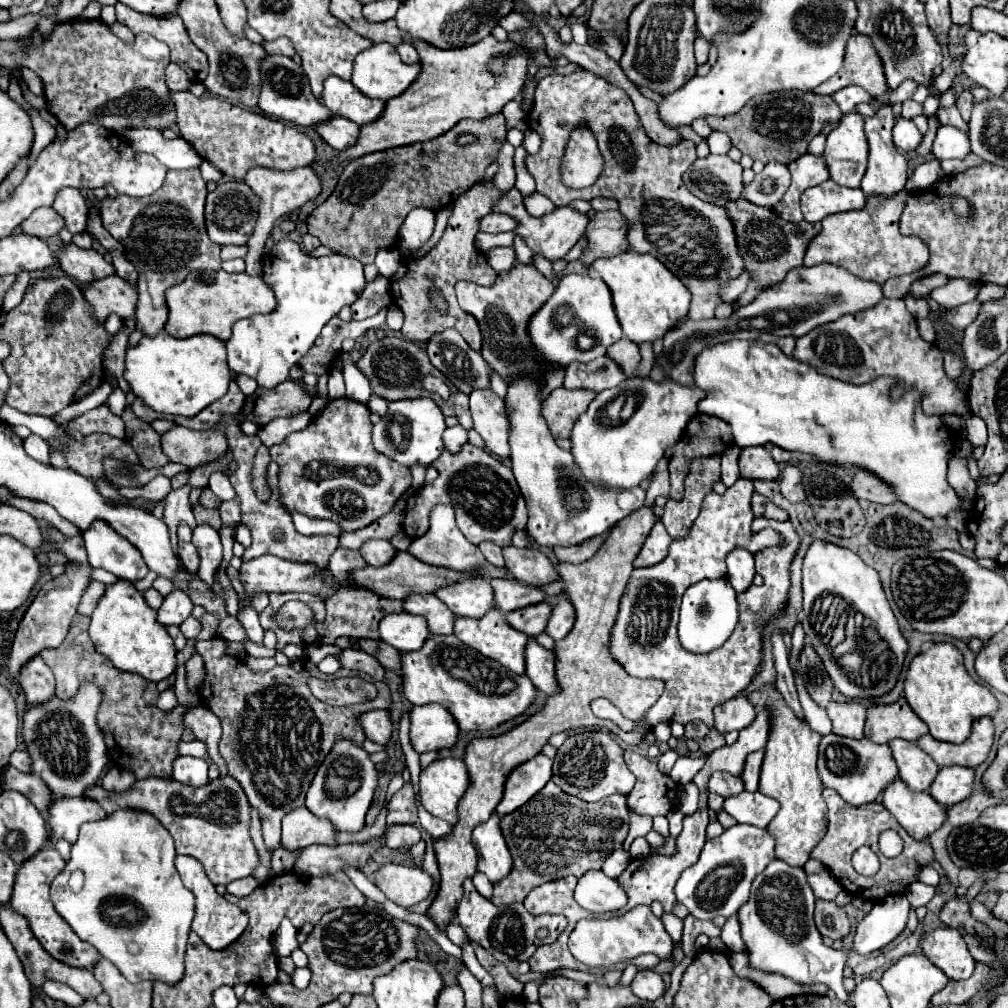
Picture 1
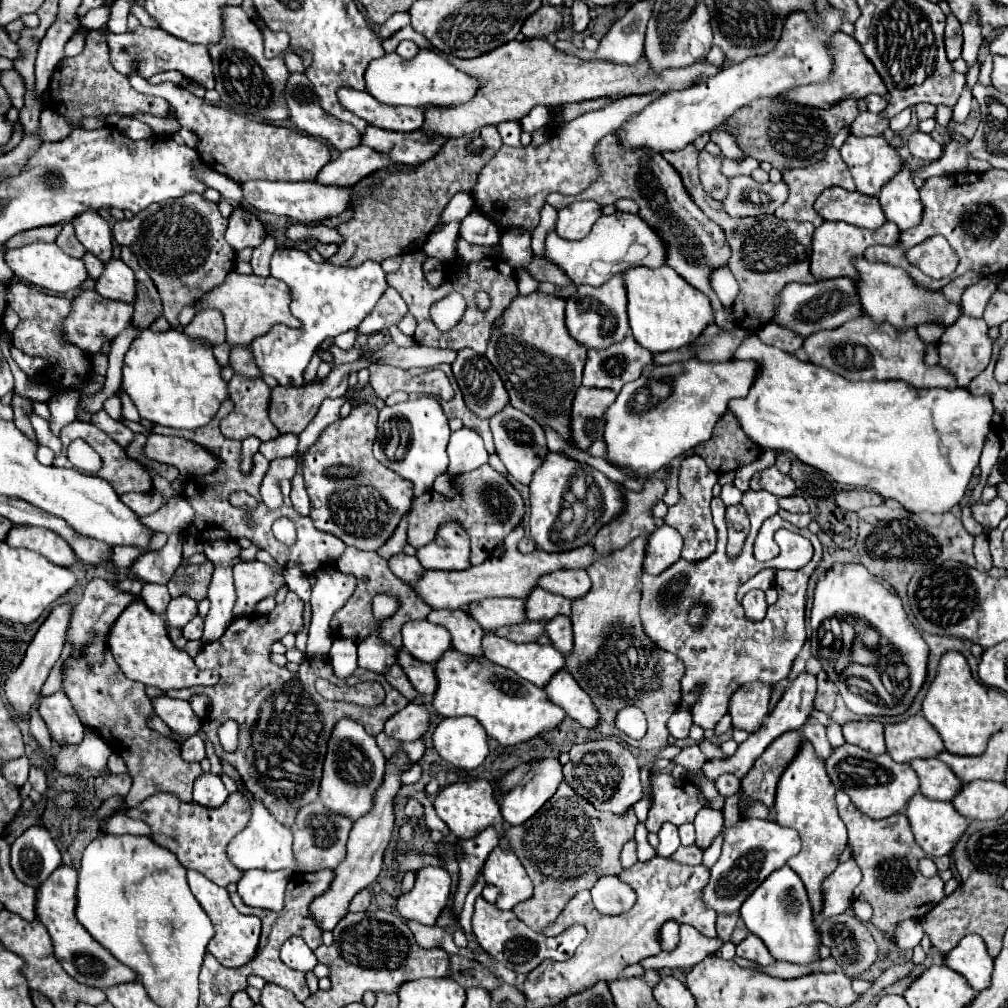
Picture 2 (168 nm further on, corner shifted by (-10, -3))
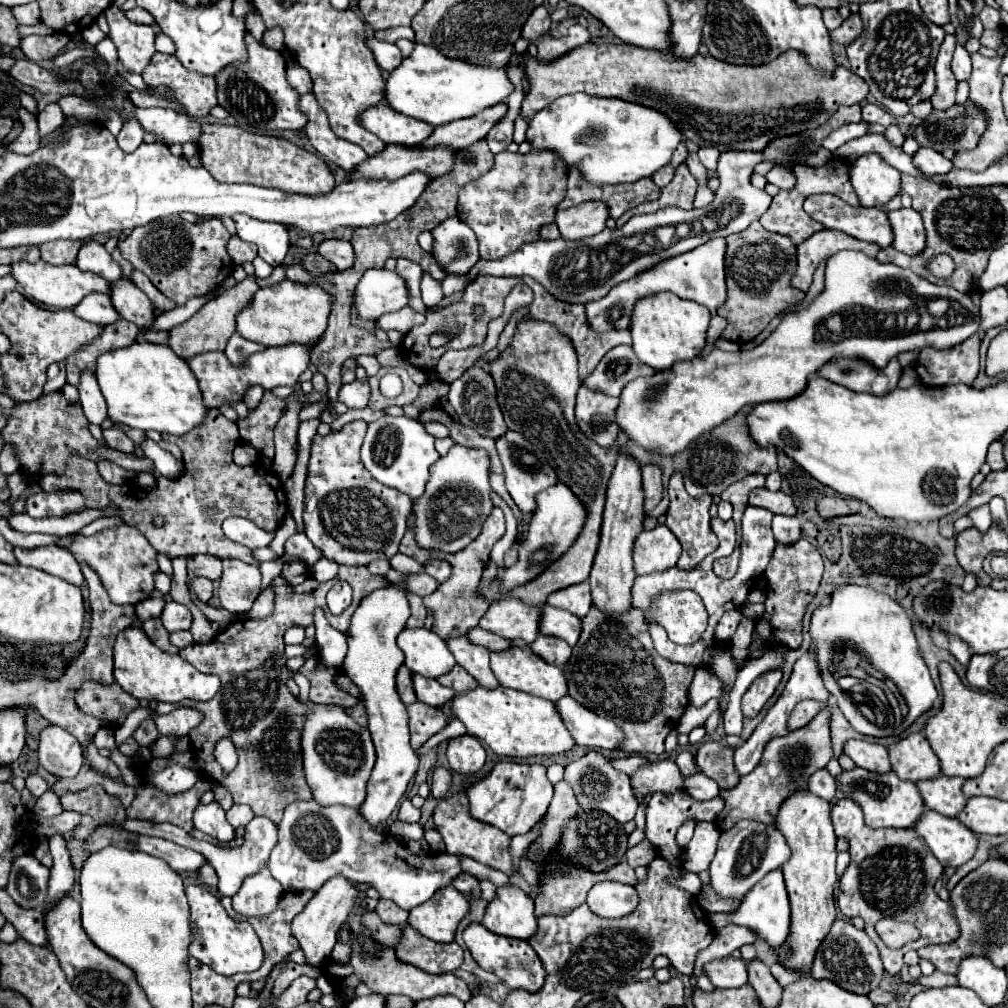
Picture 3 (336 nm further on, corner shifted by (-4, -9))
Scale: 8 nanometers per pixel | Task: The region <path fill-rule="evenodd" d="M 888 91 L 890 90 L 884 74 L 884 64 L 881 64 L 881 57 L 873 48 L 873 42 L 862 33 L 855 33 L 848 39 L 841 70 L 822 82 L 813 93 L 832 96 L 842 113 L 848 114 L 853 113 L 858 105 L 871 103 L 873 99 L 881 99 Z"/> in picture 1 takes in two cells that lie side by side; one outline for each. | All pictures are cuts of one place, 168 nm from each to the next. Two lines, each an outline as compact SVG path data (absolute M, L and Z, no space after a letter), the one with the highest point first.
M862 33L849 37L843 67L833 77L822 82L813 93L831 96L848 86L861 87L873 99L881 99L890 91L881 57L873 48L873 42Z
M848 86L833 93L832 99L843 114L853 113L858 105L871 103L873 98L866 90L857 86Z

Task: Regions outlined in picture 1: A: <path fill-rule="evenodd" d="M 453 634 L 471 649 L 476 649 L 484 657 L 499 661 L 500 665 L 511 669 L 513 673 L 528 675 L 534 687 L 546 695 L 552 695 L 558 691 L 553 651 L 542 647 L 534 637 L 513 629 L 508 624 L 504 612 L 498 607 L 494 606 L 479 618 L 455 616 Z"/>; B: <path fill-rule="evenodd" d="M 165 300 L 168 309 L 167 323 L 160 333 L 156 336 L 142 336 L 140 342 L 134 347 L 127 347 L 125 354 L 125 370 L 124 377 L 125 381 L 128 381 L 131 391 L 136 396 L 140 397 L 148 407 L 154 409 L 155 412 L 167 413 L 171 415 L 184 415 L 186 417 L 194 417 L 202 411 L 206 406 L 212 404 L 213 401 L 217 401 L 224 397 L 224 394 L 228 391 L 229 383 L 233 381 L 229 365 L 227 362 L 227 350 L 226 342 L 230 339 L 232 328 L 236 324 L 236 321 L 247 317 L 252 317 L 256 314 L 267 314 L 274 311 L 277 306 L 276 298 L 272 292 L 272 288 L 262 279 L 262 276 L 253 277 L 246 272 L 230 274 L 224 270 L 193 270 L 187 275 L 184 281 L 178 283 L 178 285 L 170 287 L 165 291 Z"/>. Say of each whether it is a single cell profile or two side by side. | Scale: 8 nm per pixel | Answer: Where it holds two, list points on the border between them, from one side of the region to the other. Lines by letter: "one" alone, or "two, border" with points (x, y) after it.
A: two, border (529, 637), (525, 644), (523, 655), (525, 673)
B: two, border (163, 330), (179, 338), (193, 334), (209, 333), (225, 342)

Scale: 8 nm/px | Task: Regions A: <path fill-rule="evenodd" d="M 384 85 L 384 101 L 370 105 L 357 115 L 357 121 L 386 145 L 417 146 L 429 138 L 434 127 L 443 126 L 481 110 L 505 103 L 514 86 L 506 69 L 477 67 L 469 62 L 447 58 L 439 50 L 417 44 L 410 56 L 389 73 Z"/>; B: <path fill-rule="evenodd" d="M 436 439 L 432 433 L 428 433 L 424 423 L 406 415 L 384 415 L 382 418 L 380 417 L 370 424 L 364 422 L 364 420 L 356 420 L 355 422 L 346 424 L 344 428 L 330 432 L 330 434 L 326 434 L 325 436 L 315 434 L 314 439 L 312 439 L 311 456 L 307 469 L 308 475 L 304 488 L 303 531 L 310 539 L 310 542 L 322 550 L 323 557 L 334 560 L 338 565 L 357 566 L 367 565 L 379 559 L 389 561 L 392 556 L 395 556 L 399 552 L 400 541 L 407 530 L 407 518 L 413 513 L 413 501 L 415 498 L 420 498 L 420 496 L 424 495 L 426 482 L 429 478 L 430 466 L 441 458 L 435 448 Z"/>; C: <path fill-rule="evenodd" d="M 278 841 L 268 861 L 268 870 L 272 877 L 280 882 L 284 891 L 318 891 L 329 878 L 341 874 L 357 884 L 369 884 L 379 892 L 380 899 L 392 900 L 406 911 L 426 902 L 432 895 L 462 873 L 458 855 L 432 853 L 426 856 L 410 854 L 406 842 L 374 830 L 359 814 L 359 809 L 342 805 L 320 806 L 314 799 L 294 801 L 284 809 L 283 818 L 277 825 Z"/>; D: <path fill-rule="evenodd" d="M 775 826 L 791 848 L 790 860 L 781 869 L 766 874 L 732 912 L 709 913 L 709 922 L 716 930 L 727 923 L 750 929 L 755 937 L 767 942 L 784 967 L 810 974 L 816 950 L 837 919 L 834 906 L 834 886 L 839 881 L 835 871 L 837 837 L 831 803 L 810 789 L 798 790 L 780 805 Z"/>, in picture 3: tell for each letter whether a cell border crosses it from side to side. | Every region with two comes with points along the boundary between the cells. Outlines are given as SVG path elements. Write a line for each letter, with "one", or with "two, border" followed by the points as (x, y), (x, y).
A: two, border (383, 101), (404, 116), (426, 121), (433, 127)
B: two, border (368, 424), (360, 447), (360, 459), (363, 466), (375, 479), (405, 493), (413, 500)
C: one
D: two, border (781, 868), (790, 904), (790, 933), (783, 946), (775, 951)

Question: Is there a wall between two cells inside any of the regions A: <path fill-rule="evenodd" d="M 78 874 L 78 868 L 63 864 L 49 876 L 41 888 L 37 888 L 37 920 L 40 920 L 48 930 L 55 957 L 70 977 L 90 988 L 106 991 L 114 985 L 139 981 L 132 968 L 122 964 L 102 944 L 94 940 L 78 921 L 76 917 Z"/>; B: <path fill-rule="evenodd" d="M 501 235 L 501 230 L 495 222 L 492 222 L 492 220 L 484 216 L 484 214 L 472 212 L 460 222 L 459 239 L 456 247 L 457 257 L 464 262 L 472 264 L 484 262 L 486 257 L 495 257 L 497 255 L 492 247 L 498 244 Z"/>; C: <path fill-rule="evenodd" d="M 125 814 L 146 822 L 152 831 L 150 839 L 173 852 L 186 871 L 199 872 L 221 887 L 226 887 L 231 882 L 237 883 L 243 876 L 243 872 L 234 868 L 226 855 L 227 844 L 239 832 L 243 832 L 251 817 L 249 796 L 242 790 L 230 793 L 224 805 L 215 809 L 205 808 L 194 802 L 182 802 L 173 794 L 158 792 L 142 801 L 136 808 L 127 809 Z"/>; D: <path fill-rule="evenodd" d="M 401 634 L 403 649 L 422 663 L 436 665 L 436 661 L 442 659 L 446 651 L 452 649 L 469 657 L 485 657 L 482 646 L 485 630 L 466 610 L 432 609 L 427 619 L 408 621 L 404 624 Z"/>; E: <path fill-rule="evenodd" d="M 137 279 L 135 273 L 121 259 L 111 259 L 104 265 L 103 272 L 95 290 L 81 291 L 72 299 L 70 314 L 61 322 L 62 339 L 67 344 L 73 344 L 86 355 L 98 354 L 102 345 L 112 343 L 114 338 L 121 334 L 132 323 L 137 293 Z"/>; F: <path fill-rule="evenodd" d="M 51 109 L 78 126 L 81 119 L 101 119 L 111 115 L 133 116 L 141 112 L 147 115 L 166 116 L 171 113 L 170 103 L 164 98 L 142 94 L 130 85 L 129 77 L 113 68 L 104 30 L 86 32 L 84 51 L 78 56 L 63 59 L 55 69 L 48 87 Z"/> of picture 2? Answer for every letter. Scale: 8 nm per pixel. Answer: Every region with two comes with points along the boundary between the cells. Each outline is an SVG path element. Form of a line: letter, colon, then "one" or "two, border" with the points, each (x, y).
A: one
B: two, border (459, 238), (476, 245), (489, 245), (491, 247)
C: one
D: two, border (427, 618), (430, 622), (441, 625), (449, 633), (453, 648)
E: two, border (94, 291), (108, 299), (124, 301), (132, 305)
F: one

